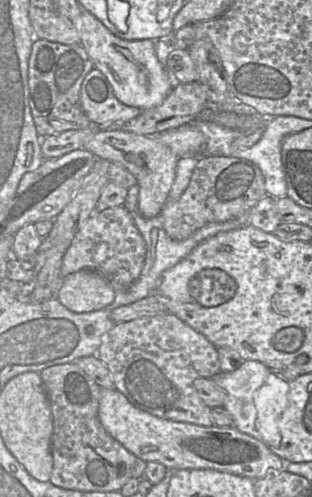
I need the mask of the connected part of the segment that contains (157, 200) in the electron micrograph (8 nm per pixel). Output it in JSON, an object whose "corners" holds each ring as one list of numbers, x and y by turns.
{"corners":[[104,128,84,145,97,159,118,163,134,175,139,186,138,207,144,218,159,215,174,183,178,157,169,147,152,136,139,135,119,128]]}

